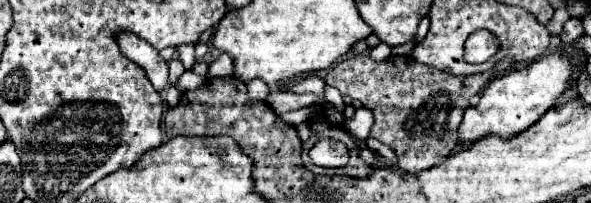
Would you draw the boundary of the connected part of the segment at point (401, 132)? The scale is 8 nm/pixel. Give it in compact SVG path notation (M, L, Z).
M358 54L336 64L328 72L326 84L360 100L362 106L372 110L374 124L370 136L398 154L398 168L408 174L418 174L438 166L458 150L456 130L462 122L464 110L470 106L468 98L480 94L488 80L510 70L514 64L514 58L502 58L488 72L454 76L444 70L432 70L432 66L424 66L412 56L390 56L382 62L374 62L368 54Z

